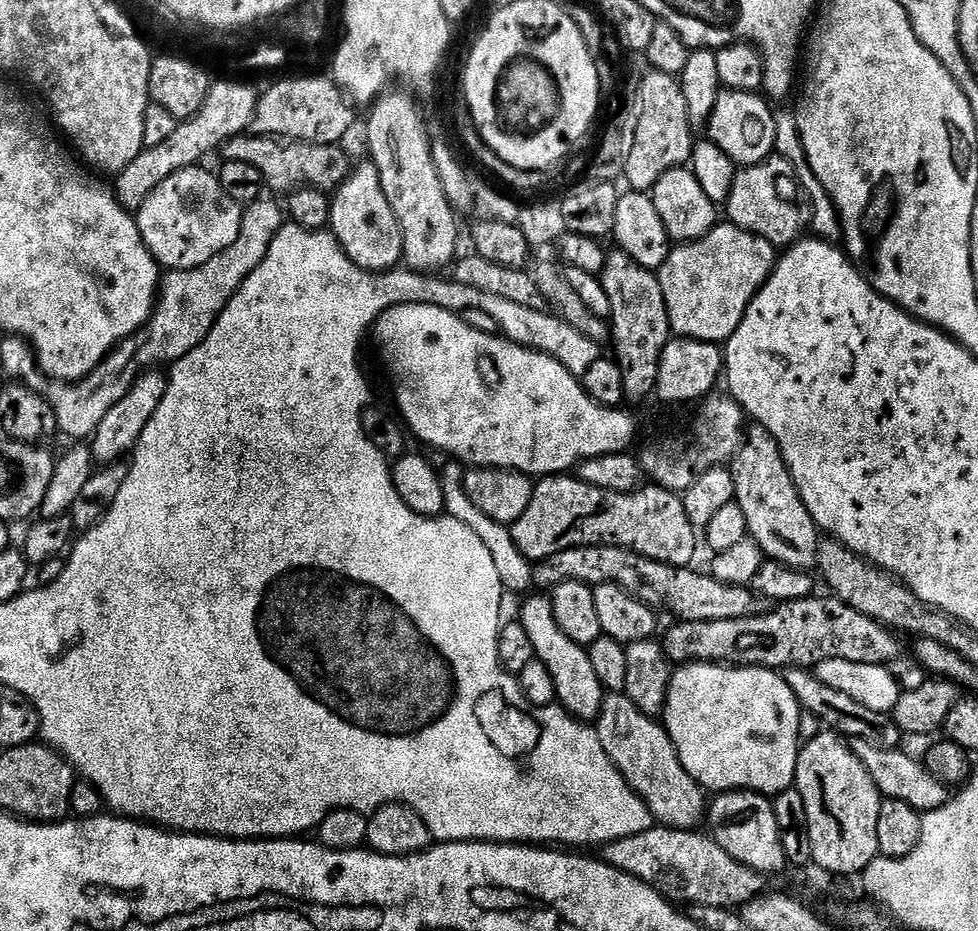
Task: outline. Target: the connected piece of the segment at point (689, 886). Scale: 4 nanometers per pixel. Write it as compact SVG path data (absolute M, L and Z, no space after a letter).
M653 826L646 829L642 834L618 838L614 842L603 845L602 858L615 868L631 876L636 876L642 882L655 886L673 901L685 900L685 905L688 906L702 904L733 910L743 909L749 900L753 900L765 891L765 877L750 866L742 866L742 862L730 858L730 854L726 854L726 850L722 850L722 846L718 846L718 842L711 835L705 834L703 836L702 833L703 831L687 828Z

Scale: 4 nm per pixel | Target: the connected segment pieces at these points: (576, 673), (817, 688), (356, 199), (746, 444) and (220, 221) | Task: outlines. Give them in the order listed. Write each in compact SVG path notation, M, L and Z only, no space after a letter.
M532 594L525 600L528 601L521 606L518 619L522 626L526 626L526 635L534 645L536 659L540 660L554 677L554 690L559 707L567 710L577 720L595 721L602 710L606 693L602 682L598 682L598 674L594 674L594 665L588 657L587 647L578 642L570 642L570 638L562 634L562 626L558 626L554 618L554 606L547 595Z
M786 668L782 672L786 686L794 694L794 698L800 704L805 713L817 716L820 720L825 720L829 729L835 730L839 735L852 740L865 740L876 748L900 748L902 733L898 725L892 721L891 715L878 710L870 710L867 706L862 706L854 698L834 690L831 686L826 686L807 668Z
M357 163L347 182L331 193L330 199L330 231L350 262L367 272L390 272L403 261L402 226L398 226L398 218L394 218L394 210L390 210L375 164Z
M753 423L745 431L744 441L740 443L730 467L736 495L734 502L742 506L748 535L762 549L765 557L791 568L815 569L822 533L810 510L806 510L806 502L802 502L798 486L770 430Z
M197 166L184 168L170 178L166 178L166 182L162 182L162 186L158 186L154 194L146 198L144 205L135 213L135 218L142 238L157 264L165 269L175 270L202 266L202 262L210 262L214 254L222 254L226 246L234 246L234 242L240 236L241 215L241 205L236 204L234 198L226 194L226 190L222 190L219 179L213 173L211 176L204 166Z

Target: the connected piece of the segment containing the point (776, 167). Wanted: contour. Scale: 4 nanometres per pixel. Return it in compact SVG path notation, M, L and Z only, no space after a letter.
M773 154L760 164L741 167L730 189L726 205L727 219L742 230L766 238L777 250L787 249L809 231L812 207L791 162L784 156Z

